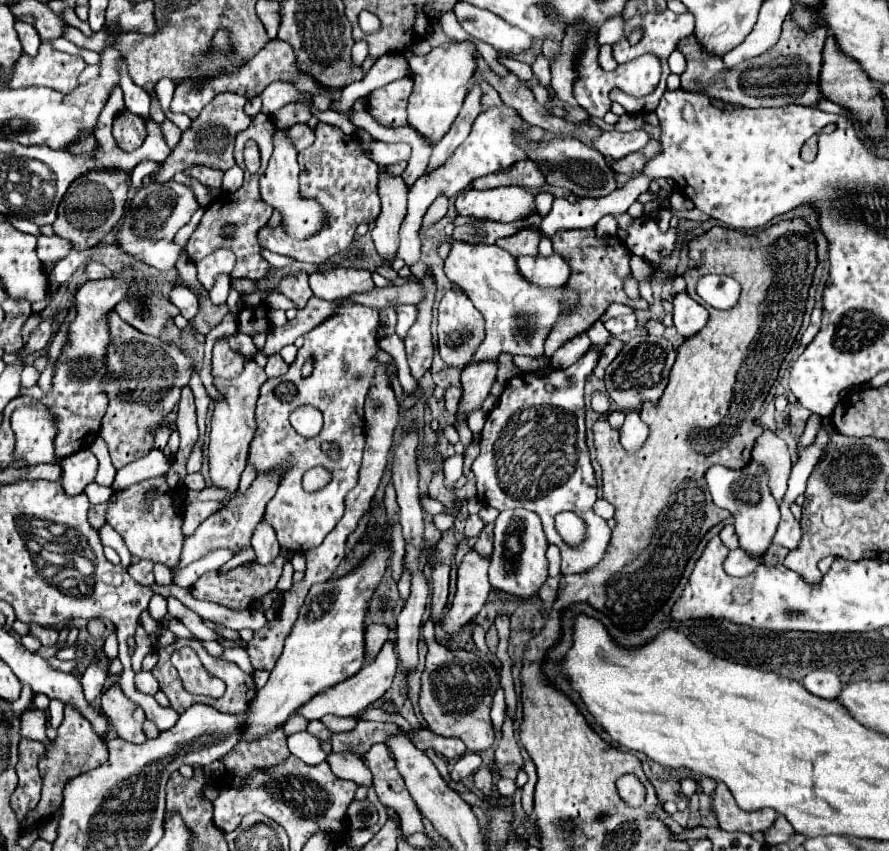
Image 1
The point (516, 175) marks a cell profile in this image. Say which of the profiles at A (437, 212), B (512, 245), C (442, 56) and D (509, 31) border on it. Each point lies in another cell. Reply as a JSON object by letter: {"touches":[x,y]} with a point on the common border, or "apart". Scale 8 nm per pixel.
{"A":"apart","B":"apart","C":"apart","D":"apart"}

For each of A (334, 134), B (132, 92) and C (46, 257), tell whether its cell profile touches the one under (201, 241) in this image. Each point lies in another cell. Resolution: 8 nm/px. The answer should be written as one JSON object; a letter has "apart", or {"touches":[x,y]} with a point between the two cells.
{"A":{"touches":[258,235]},"B":"apart","C":"apart"}

